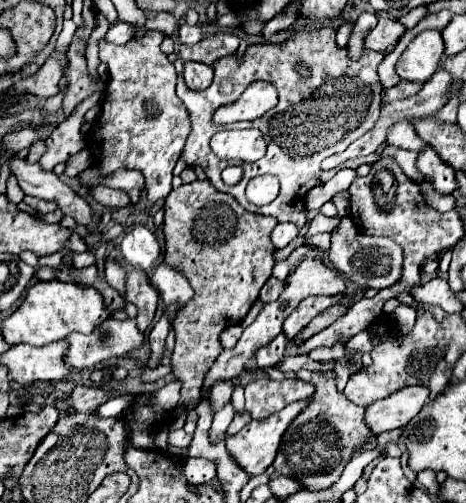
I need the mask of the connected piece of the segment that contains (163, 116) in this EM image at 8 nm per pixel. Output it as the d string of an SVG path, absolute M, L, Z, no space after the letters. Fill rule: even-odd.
M147 31L143 39L131 39L125 45L113 45L105 39L99 41L99 57L107 65L109 81L103 113L87 135L87 145L101 173L113 173L119 167L141 171L151 203L161 203L171 193L173 167L191 133L189 111L175 95L175 67L159 47L163 39L163 33ZM109 59L113 61L109 63Z

